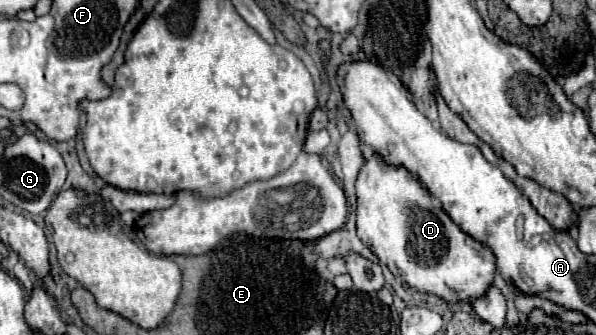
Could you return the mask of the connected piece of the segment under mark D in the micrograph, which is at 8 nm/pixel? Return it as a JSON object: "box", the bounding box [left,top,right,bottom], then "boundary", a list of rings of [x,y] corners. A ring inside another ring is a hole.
{"box":[356,157,496,303],"boundary":[[[372,157],[360,169],[356,195],[358,237],[412,289],[438,295],[448,303],[474,301],[490,289],[496,273],[494,253],[462,233],[406,169],[392,167],[382,157]]]}

